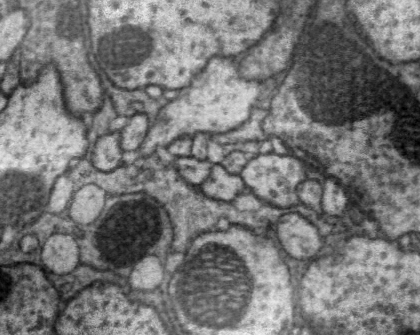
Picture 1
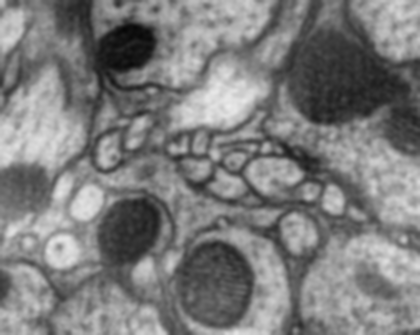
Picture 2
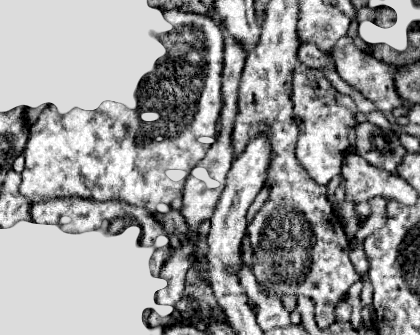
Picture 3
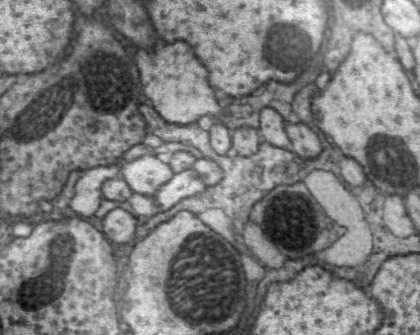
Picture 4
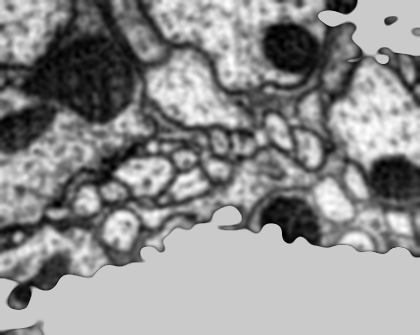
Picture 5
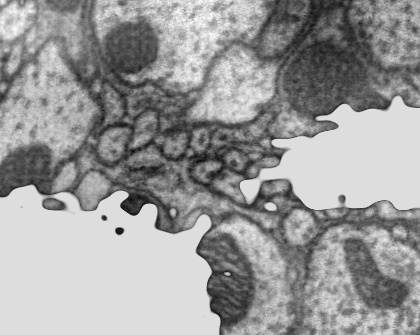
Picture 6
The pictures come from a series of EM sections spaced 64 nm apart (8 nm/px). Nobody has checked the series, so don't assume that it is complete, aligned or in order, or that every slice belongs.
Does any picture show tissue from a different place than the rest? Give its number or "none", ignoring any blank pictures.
3

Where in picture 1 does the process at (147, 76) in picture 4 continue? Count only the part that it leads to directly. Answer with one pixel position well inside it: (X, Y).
(219, 101)

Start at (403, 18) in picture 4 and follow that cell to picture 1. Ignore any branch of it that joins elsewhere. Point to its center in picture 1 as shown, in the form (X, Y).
(10, 33)

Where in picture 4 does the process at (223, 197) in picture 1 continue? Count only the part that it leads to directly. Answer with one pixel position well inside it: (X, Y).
(183, 185)

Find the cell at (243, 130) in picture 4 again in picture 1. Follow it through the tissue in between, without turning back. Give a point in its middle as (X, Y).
(182, 148)

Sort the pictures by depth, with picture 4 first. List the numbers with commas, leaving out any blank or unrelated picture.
4, 6, 5, 2, 1

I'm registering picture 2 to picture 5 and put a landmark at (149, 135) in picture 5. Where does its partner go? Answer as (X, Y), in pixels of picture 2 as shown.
(270, 135)

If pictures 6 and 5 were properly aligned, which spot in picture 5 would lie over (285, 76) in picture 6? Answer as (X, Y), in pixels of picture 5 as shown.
(134, 76)

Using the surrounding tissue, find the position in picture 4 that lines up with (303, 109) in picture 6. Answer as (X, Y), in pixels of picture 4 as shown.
(116, 109)

